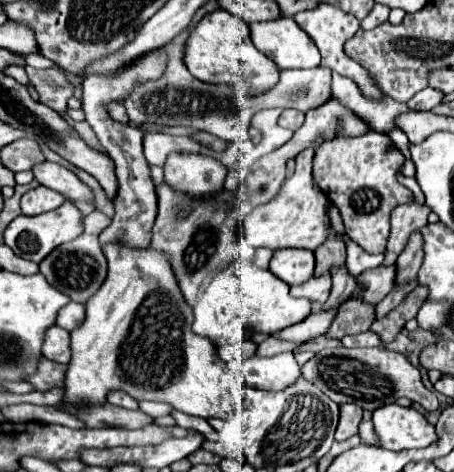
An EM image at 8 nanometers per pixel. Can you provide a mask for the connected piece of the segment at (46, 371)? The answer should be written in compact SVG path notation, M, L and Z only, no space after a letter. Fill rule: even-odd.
M41 357L37 373L27 377L27 381L33 383L37 391L49 391L53 387L63 387L63 383L65 383L65 371L67 371L67 365L53 363L53 361Z

